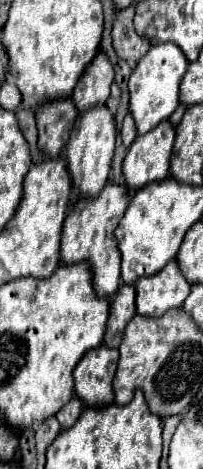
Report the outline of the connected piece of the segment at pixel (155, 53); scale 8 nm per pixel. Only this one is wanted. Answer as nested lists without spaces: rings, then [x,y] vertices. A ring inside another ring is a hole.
[[[157,44],[139,60],[137,68],[129,78],[129,96],[131,96],[131,114],[139,134],[149,132],[161,120],[167,120],[179,104],[179,84],[187,70],[187,58],[175,44]]]

